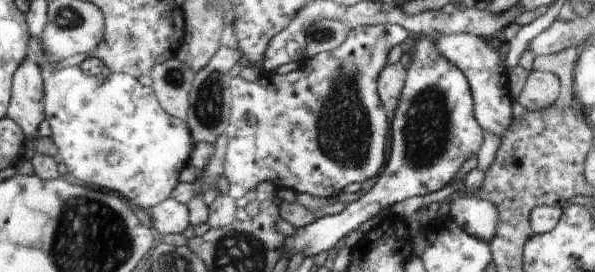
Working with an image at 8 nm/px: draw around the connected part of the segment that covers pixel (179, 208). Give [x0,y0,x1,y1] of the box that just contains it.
[149,198,191,236]

